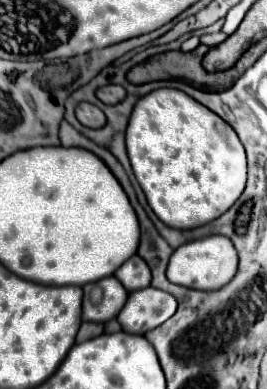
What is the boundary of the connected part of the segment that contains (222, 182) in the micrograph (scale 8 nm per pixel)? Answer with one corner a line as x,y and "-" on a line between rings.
155,89
137,101
127,125
127,153
149,207
167,227
195,229
207,225
223,215
243,193
247,181
245,149
237,133
229,125
223,125
225,133
219,131
219,123
221,119
213,111
207,111
207,107
179,89

